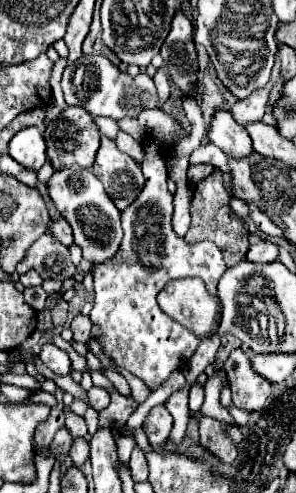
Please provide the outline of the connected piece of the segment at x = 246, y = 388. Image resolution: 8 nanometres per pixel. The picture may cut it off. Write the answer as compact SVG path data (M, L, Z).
M236 348L224 362L224 370L232 388L232 404L240 410L252 412L260 410L266 404L272 384L250 368L248 358L250 356L242 348Z

